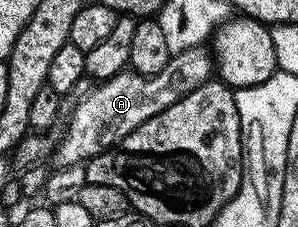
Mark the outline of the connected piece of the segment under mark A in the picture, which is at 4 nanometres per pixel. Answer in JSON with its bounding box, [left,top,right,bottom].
[52,46,214,168]

